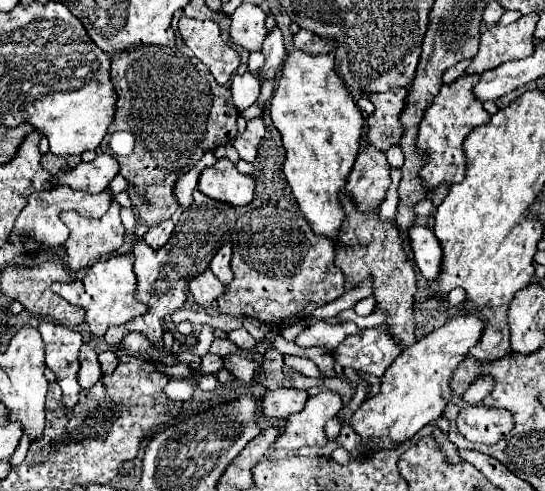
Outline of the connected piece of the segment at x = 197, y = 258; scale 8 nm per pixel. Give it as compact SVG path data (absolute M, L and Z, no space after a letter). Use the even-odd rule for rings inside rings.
M195 189L193 205L183 211L179 223L173 229L173 235L169 237L169 241L163 247L153 249L145 241L137 241L135 249L133 249L135 263L137 263L137 299L141 303L149 305L149 311L143 317L135 317L135 321L129 321L123 327L107 329L107 333L103 337L107 341L107 345L117 347L119 341L127 333L139 331L139 333L147 335L147 339L155 347L161 347L163 319L167 319L171 313L175 313L185 303L187 283L191 281L191 277L209 269L209 263L211 263L213 255L219 251L219 247L227 241L231 241L231 233L237 223L237 215L239 215L237 207L215 201L207 195L203 195L199 189Z

